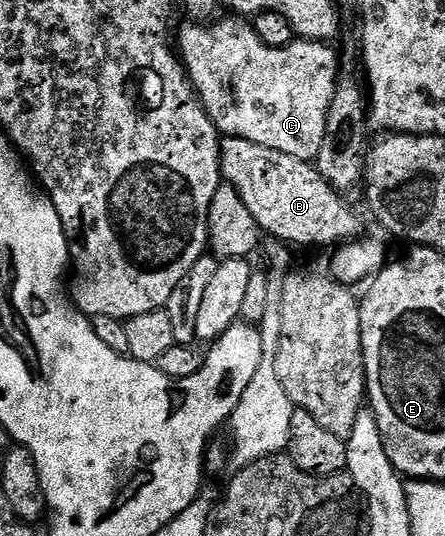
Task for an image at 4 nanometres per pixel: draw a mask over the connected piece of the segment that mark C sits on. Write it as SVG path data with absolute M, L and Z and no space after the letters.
M223 19L208 24L187 22L177 32L177 55L195 95L203 102L203 109L224 137L248 139L295 159L314 161L321 150L321 138L325 138L325 118L329 114L329 102L333 102L335 85L339 82L341 60L337 52L335 56L326 43L298 38L284 48L265 46L246 19Z

